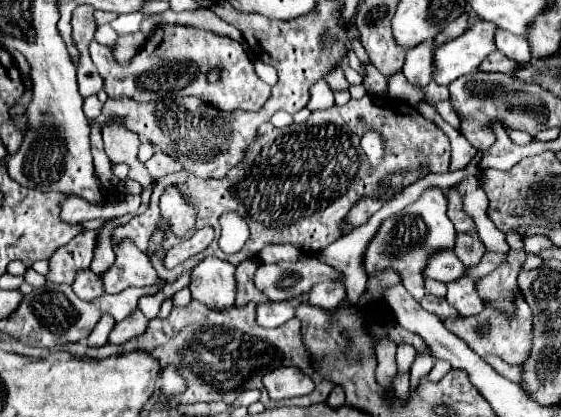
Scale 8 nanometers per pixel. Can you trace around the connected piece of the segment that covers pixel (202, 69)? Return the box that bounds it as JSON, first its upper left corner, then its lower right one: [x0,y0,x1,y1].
[90,24,270,112]

